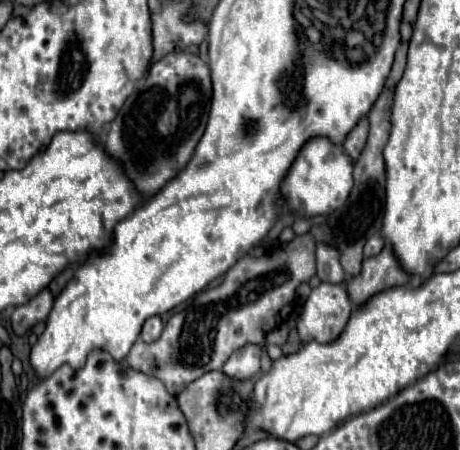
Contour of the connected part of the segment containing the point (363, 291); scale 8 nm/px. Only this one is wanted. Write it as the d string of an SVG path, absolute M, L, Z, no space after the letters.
M386 246L378 256L364 258L360 274L350 278L346 292L356 306L362 306L374 294L394 286L406 286L408 282L410 276L400 268L396 256L392 254L392 248Z

